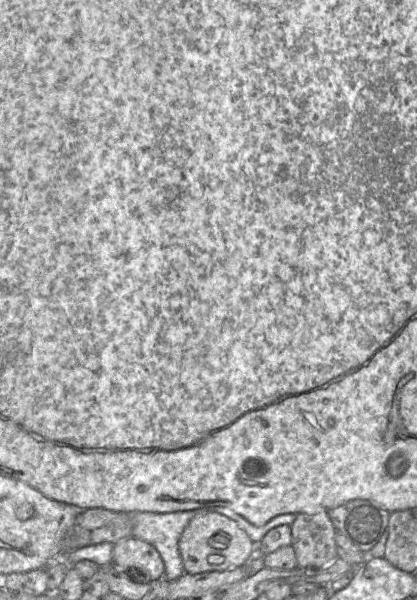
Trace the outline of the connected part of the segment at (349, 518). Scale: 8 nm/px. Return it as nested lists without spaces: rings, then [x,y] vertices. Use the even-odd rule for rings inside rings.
[[[355,499],[326,511],[335,529],[369,555],[388,526],[390,513],[378,503]]]

